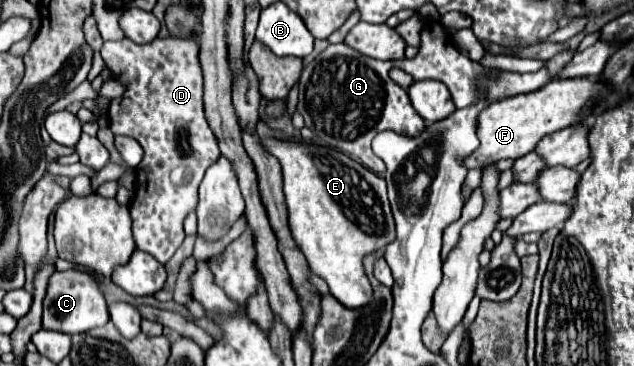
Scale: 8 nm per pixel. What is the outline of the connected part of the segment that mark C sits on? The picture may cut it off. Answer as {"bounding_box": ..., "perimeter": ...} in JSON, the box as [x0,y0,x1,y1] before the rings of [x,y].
{"bounding_box":[42,270,110,334],"perimeter":[[[78,270],[52,274],[48,292],[44,298],[44,314],[42,314],[42,326],[46,330],[56,330],[64,334],[82,334],[84,330],[106,326],[108,320],[110,320],[110,314],[108,314],[104,294],[100,292],[96,280],[90,274],[84,274]]]}

